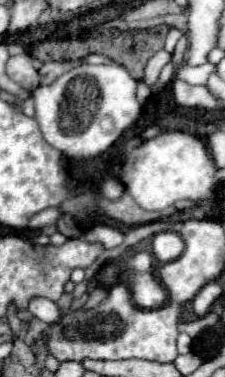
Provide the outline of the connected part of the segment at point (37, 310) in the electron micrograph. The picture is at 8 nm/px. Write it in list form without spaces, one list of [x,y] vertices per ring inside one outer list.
[[[40,297],[40,299],[32,299],[28,311],[30,311],[36,319],[40,319],[40,321],[44,321],[44,323],[48,323],[48,325],[58,323],[60,317],[62,317],[60,307],[58,307],[54,301],[42,299],[42,297]]]

